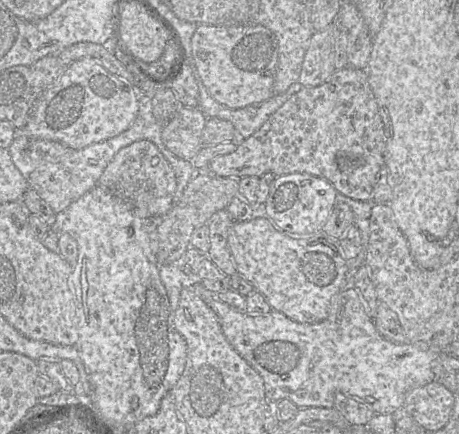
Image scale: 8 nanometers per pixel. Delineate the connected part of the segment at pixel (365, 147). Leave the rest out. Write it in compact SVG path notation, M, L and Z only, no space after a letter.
M347 66L336 70L323 84L303 87L294 93L258 131L243 139L235 151L213 159L209 169L219 177L235 179L265 174L282 176L305 173L328 181L339 194L355 200L370 201L377 175L385 167L385 146L384 125L367 73Z

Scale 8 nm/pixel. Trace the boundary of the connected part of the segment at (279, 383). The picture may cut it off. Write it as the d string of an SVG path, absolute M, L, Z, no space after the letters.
M186 266L183 269L185 288L193 290L216 313L222 331L232 347L262 377L269 402L287 399L298 408L333 408L338 396L349 396L364 402L375 414L387 415L403 407L412 389L435 381L434 361L442 353L413 343L395 344L386 340L367 315L359 293L353 287L344 287L337 293L325 320L319 323L300 323L275 310L266 314L236 310L221 301L218 293L205 288L195 272Z

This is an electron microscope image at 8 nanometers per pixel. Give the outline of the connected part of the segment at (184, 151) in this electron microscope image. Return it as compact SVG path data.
M181 107L171 118L171 120L163 126L161 135L163 145L175 156L191 161L203 147L201 135L206 120L206 115L199 109L199 107Z

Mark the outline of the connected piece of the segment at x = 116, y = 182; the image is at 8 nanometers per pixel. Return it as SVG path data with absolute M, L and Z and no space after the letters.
M139 140L120 149L103 171L98 186L129 203L141 218L166 215L175 203L176 179L167 159L148 140Z

